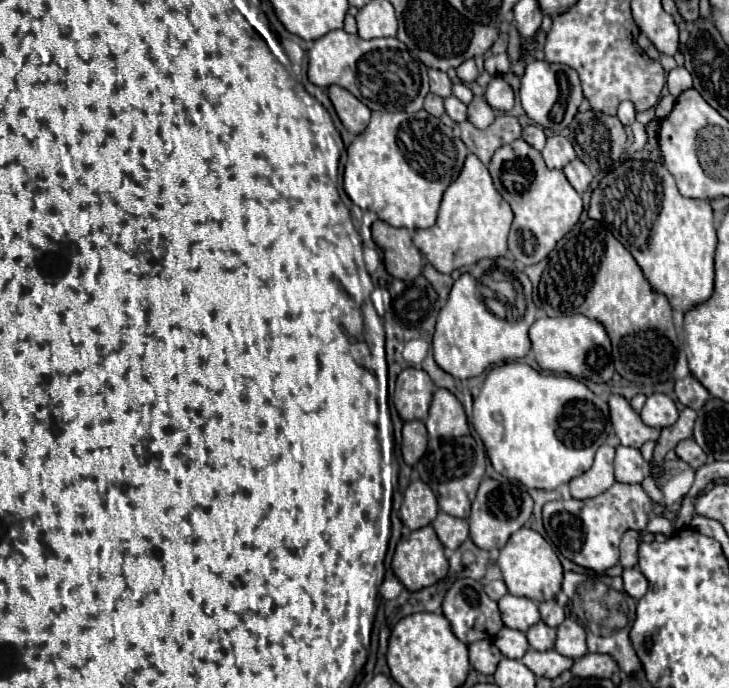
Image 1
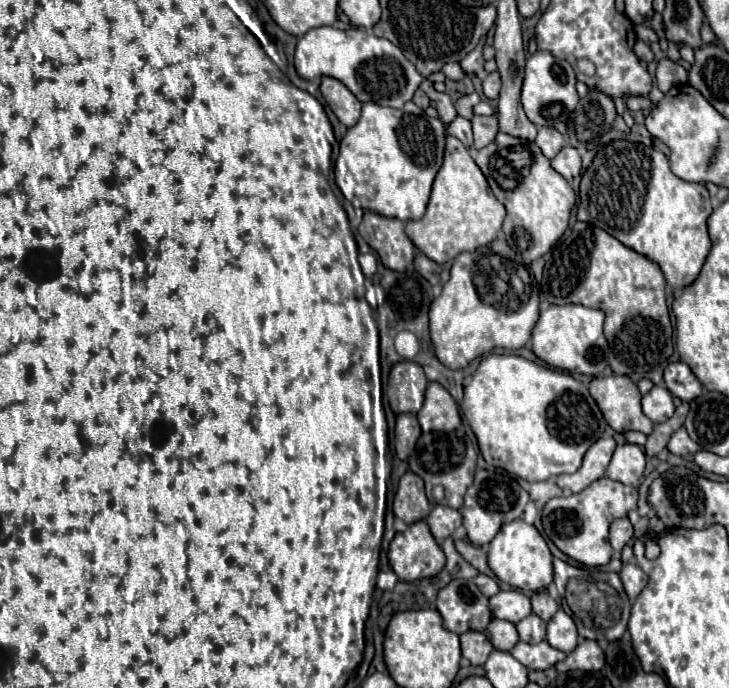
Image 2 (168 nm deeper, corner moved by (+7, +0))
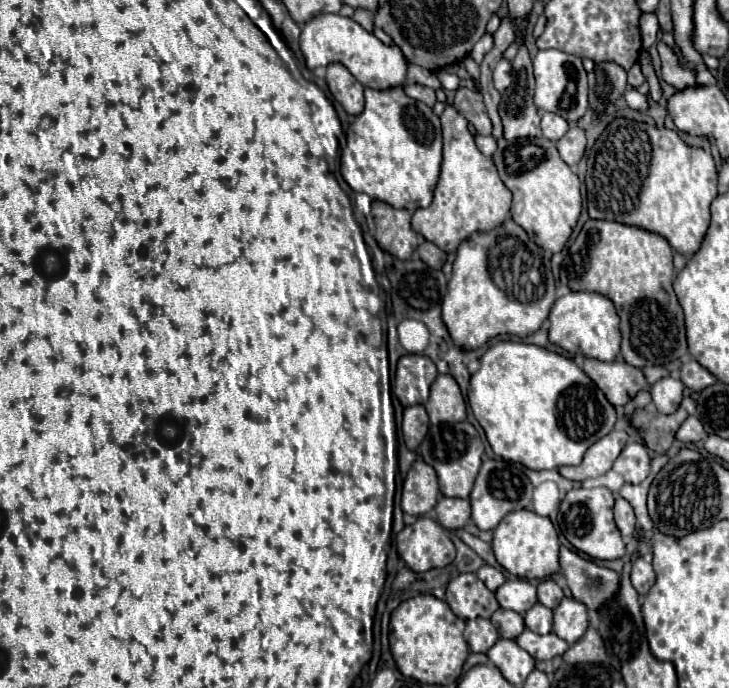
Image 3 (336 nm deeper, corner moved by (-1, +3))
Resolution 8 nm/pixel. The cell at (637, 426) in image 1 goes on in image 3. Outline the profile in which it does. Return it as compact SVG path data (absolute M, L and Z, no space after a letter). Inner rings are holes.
M585 359L583 371L595 381L595 385L605 393L605 397L615 407L623 407L629 403L639 391L649 389L649 383L641 369L627 365L625 361L595 361Z

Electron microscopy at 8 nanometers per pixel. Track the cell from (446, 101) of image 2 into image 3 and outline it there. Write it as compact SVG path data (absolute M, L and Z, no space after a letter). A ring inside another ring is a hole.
M447 105L441 115L443 125L443 163L441 177L435 187L433 203L427 209L413 213L413 229L427 241L435 243L445 253L457 251L457 247L471 237L471 233L485 233L499 227L509 217L511 191L503 185L491 157L485 157L473 143L467 119Z

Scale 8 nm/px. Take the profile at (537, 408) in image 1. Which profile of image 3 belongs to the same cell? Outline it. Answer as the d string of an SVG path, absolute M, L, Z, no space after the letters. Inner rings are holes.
M499 341L485 351L479 371L471 377L467 397L493 453L503 457L505 461L515 461L537 471L559 469L563 465L579 465L585 451L595 441L613 431L617 419L615 407L571 359L537 345L517 341Z

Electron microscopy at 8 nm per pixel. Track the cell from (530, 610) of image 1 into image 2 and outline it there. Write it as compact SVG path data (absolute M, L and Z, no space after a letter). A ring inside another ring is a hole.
M501 590L493 598L489 598L489 610L493 618L501 618L517 624L519 620L531 614L531 602L529 596L525 596L519 590Z

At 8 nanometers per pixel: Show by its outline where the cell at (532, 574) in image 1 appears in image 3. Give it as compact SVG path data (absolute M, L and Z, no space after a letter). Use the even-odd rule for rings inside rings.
M521 509L503 517L493 531L493 553L497 563L511 575L527 581L543 581L559 571L559 539L549 517Z

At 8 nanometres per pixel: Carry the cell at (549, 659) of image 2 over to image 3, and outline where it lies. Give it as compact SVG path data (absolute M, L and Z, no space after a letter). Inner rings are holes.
M525 629L515 641L517 641L517 645L521 649L525 649L537 661L553 659L557 655L563 655L569 649L569 643L563 641L561 637L557 637L555 633L537 635L537 633L529 631L529 629Z

